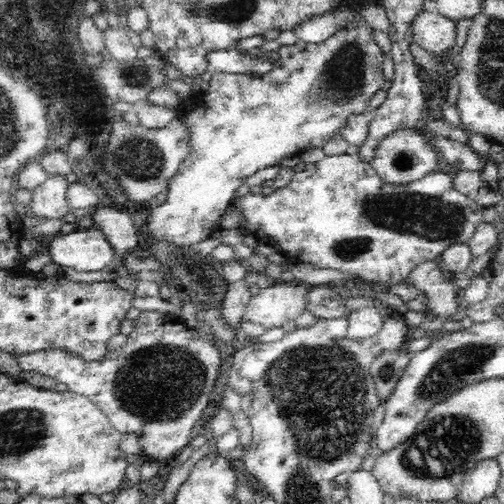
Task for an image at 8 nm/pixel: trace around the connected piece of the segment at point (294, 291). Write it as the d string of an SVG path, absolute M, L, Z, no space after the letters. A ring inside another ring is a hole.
M288 283L271 285L246 303L243 322L264 326L266 330L296 319L305 310L305 297L310 287Z

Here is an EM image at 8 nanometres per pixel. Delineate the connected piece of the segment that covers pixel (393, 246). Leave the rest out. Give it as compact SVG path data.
M342 154L340 156L327 156L320 162L315 164L306 163L305 170L296 172L292 181L288 186L281 190L270 194L252 194L248 193L236 199L236 206L241 206L247 215L247 224L243 232L256 236L256 240L262 241L266 244L271 244L277 251L287 256L289 262L292 263L306 263L314 266L314 268L330 268L332 270L342 270L343 272L350 272L360 277L361 281L372 285L393 286L401 282L407 282L410 270L417 264L425 260L439 258L440 253L456 241L468 242L470 237L476 231L476 226L483 221L484 207L478 206L472 196L461 194L454 185L452 178L448 173L444 172L430 172L424 178L408 182L406 184L389 184L384 182L382 178L376 173L372 167L371 162L367 162L359 154Z

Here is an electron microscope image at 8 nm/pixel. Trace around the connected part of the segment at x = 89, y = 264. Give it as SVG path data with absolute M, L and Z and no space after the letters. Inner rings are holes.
M101 226L77 228L74 232L60 232L49 244L51 261L78 272L101 270L120 260Z

